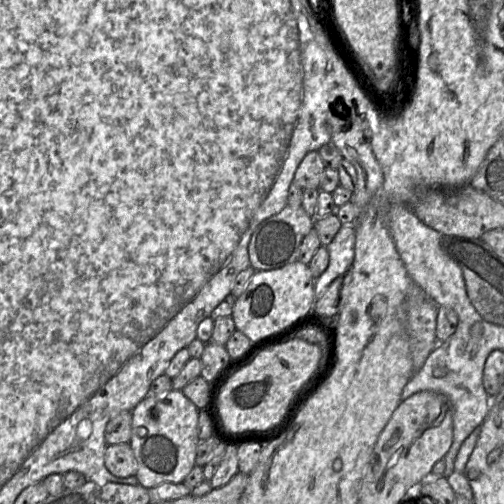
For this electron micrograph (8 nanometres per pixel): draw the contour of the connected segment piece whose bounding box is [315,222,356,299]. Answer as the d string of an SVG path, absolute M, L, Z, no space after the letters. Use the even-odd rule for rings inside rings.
M344 223L326 246L329 264L326 270L315 279L315 298L319 299L326 292L335 278L351 268L355 255L356 223Z

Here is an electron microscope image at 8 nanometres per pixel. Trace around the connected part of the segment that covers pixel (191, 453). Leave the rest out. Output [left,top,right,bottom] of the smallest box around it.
[129,389,199,489]

